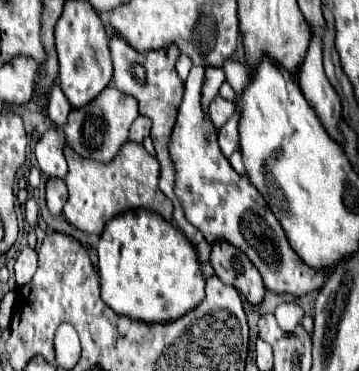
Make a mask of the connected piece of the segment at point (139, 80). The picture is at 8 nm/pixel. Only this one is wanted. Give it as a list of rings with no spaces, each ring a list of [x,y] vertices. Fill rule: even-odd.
[[[113,34],[111,42],[109,42],[109,50],[111,50],[111,58],[113,58],[113,84],[125,92],[131,94],[139,100],[139,112],[147,118],[151,118],[153,128],[151,128],[151,138],[157,150],[157,160],[161,162],[161,190],[167,194],[167,198],[173,202],[175,212],[173,212],[173,224],[193,242],[199,244],[203,242],[203,234],[201,230],[197,230],[193,224],[189,224],[189,220],[185,218],[185,210],[183,204],[179,202],[179,198],[175,196],[175,168],[173,168],[173,160],[169,156],[169,138],[171,138],[171,128],[183,98],[183,80],[179,78],[177,70],[175,70],[175,62],[177,62],[177,54],[175,58],[169,56],[169,52],[165,50],[153,50],[153,52],[137,52],[133,48],[129,48],[129,42],[123,40],[119,34]],[[135,66],[145,70],[143,74],[135,74]]]

